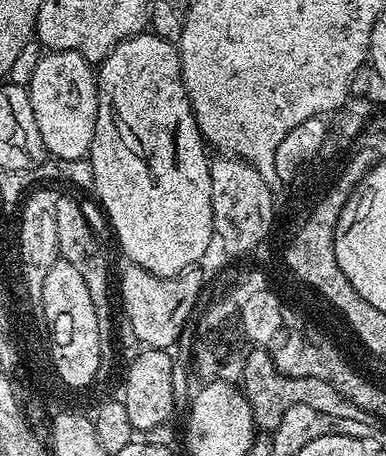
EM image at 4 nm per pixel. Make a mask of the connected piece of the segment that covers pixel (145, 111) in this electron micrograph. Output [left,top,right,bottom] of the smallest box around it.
[89,34,213,276]

